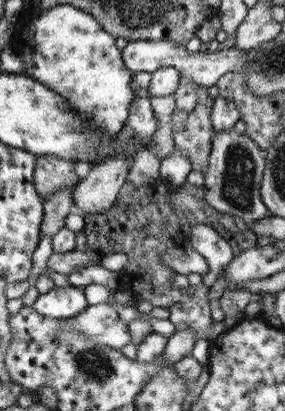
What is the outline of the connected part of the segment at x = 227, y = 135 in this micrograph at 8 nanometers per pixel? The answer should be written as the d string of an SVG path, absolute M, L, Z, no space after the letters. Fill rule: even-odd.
M230 128L214 132L211 138L208 165L203 174L203 198L216 211L240 217L242 221L255 222L266 217L267 207L259 196L263 179L265 153L245 133L238 134Z

